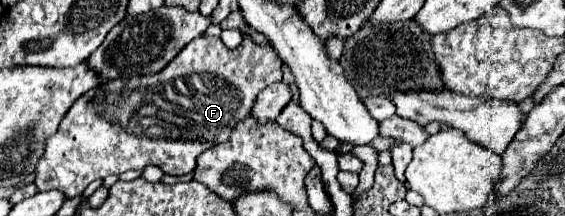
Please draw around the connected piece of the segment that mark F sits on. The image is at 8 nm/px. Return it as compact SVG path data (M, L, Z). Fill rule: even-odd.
M242 33L242 36L242 45L240 45L238 49L226 49L220 38L202 35L202 37L194 39L188 47L184 47L184 51L182 51L172 63L168 63L168 65L164 67L164 71L160 71L160 73L156 73L156 75L142 75L142 77L106 81L106 85L98 85L98 87L94 87L92 91L86 91L80 99L74 101L72 109L68 109L68 113L64 115L64 119L62 119L58 131L56 131L52 137L46 139L44 155L38 159L38 165L36 165L36 181L34 181L34 183L36 183L38 191L58 189L58 191L62 191L68 199L72 199L72 197L76 197L76 195L82 195L84 189L86 189L92 181L104 179L104 177L108 177L108 175L120 175L120 173L124 173L124 171L128 171L128 169L140 169L140 171L142 171L146 165L158 165L158 167L162 167L164 173L168 173L168 175L184 175L184 173L194 171L194 167L196 167L196 157L198 157L200 153L204 153L206 149L214 147L216 141L218 141L218 143L224 143L224 141L230 137L230 133L232 133L232 129L236 127L236 123L242 121L242 119L252 111L252 103L256 101L258 93L260 93L264 87L272 85L274 81L280 81L280 79L282 79L282 61L280 61L280 57L276 55L276 51L274 51L272 47L260 47L259 44L252 41L245 33Z

